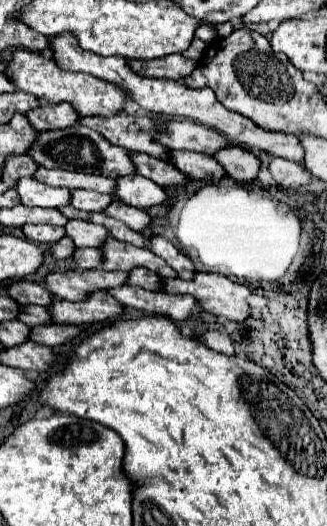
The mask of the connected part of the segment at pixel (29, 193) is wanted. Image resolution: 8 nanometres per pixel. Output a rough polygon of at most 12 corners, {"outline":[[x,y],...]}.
{"outline":[[32,177],[16,185],[22,205],[70,205],[70,191]]}

